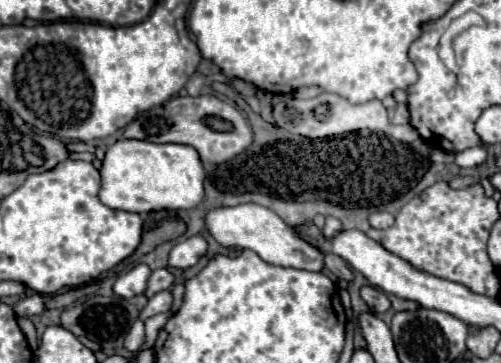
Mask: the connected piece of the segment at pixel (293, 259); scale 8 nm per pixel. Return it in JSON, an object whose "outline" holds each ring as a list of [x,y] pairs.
{"outline":[[[240,204],[232,208],[216,208],[210,210],[206,216],[208,232],[226,248],[248,248],[254,250],[264,262],[274,266],[290,266],[302,268],[310,272],[322,272],[324,268],[324,254],[308,244],[306,240],[294,236],[292,228],[284,224],[272,210],[258,206],[258,204]]]}

